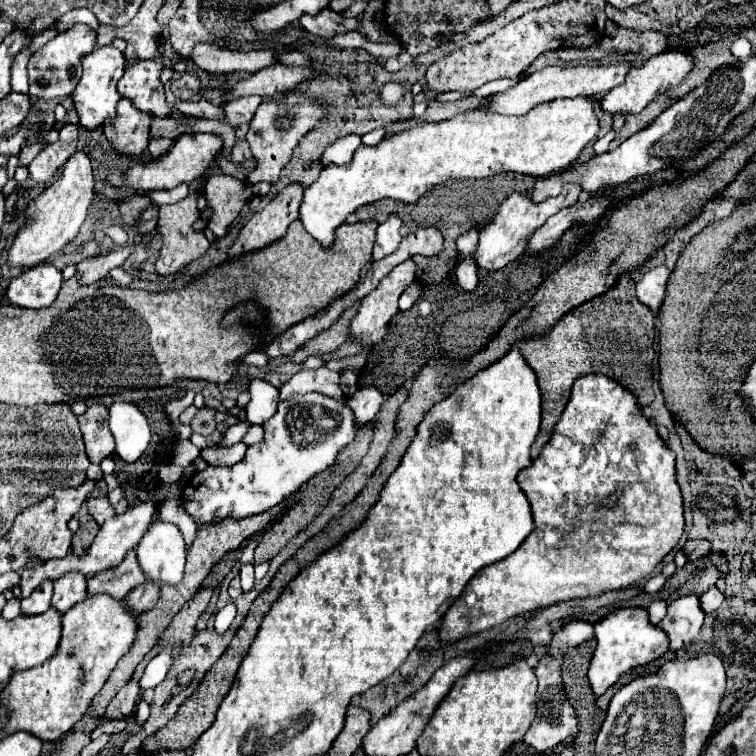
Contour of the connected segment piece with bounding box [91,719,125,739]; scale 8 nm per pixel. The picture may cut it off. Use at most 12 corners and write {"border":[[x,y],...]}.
{"border":[[107,719],[97,725],[91,737],[103,733],[121,733],[125,729],[125,719]]}

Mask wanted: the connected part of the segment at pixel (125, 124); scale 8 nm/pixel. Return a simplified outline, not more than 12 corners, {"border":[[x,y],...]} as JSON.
{"border":[[127,97],[105,123],[105,137],[121,155],[143,155],[155,117]]}

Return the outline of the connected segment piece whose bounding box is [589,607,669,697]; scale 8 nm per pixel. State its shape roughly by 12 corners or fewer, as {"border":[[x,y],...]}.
{"border":[[645,607],[595,623],[589,681],[597,697],[621,673],[669,649]]}

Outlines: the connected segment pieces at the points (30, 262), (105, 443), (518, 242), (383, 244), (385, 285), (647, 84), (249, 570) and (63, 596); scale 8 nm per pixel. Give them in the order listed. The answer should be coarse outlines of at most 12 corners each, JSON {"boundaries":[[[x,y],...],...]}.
{"boundaries":[[[75,151],[27,208],[7,263],[35,267],[79,233],[93,167]],[[91,403],[79,417],[87,457],[115,453],[107,407]],[[569,183],[535,203],[509,195],[481,229],[473,255],[497,271],[527,251],[529,237],[555,213],[579,201]],[[391,214],[379,225],[373,259],[397,249],[401,219]],[[413,259],[397,265],[363,301],[351,337],[375,345],[415,281]],[[665,51],[627,73],[601,107],[639,113],[693,69],[685,51]],[[253,565],[239,571],[241,589],[249,591],[255,583]],[[69,571],[55,581],[51,605],[61,613],[85,601],[87,577]]]}

